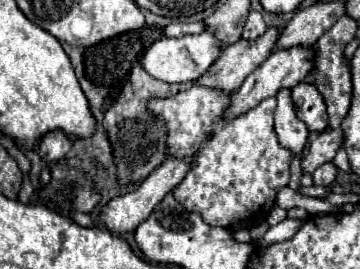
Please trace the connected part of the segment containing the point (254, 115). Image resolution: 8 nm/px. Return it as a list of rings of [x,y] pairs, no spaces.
[[[194,84],[192,88],[178,92],[174,96],[168,96],[168,98],[152,98],[152,100],[148,100],[146,108],[154,118],[164,120],[166,156],[194,158],[190,172],[184,176],[184,180],[172,190],[172,193],[166,195],[161,203],[162,208],[175,208],[180,202],[188,212],[198,212],[206,224],[236,230],[240,226],[254,226],[254,222],[264,220],[266,214],[272,210],[278,190],[284,188],[290,180],[292,152],[288,148],[284,148],[276,138],[274,98],[264,98],[260,104],[256,104],[248,112],[244,112],[236,118],[230,118],[230,120],[223,116],[224,109],[229,104],[230,94],[226,94],[218,88]]]

